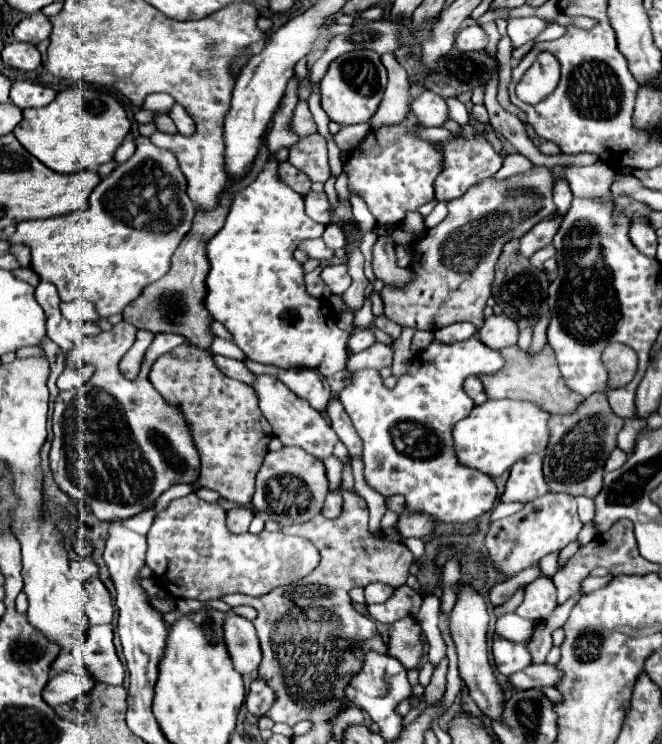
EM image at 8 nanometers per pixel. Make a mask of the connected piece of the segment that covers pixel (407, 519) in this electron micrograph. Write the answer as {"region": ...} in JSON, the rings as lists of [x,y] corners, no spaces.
{"region":[[[404,511],[402,517],[400,517],[400,521],[398,521],[398,527],[400,527],[400,533],[404,537],[418,537],[418,539],[422,539],[428,533],[434,531],[436,523],[430,517],[426,517],[426,515]]]}

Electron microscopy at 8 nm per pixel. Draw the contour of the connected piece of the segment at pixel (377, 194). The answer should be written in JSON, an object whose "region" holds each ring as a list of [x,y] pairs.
{"region":[[[410,113],[400,125],[372,129],[350,153],[344,167],[348,173],[348,189],[368,203],[378,223],[398,223],[408,209],[418,209],[434,199],[434,179],[442,169],[442,155],[430,141],[422,141],[414,135],[414,125],[418,125],[418,119]]]}

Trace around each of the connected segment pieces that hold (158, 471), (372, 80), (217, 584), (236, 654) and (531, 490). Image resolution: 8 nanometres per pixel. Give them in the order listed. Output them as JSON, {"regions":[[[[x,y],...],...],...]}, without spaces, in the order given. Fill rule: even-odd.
{"regions":[[[[124,321],[114,325],[110,331],[102,331],[96,337],[82,339],[80,345],[70,349],[68,361],[76,367],[94,365],[96,371],[84,387],[80,387],[78,391],[60,393],[54,403],[54,441],[50,449],[50,469],[54,481],[66,495],[86,505],[100,521],[122,521],[134,517],[150,509],[168,487],[176,483],[194,483],[200,473],[200,457],[196,445],[192,443],[188,423],[184,423],[184,413],[180,411],[180,407],[170,407],[170,403],[164,403],[164,397],[152,387],[148,379],[152,363],[162,353],[172,351],[174,347],[184,343],[184,335],[156,333],[144,357],[140,375],[134,381],[128,381],[122,377],[118,363],[134,345],[134,339],[136,327]]],[[[350,51],[334,59],[328,67],[328,73],[320,81],[322,109],[330,117],[330,121],[338,125],[354,125],[366,123],[378,109],[384,89],[386,89],[386,67],[380,61],[380,55],[374,51]]],[[[188,493],[186,497],[170,501],[170,505],[154,517],[152,529],[148,531],[148,555],[146,563],[154,571],[154,579],[158,585],[170,593],[174,599],[218,599],[228,593],[244,593],[252,597],[260,597],[270,593],[276,587],[290,585],[306,577],[320,561],[318,549],[302,537],[286,535],[282,531],[262,531],[258,535],[244,533],[232,535],[226,529],[226,509],[220,503],[206,503],[196,493]]],[[[228,613],[224,621],[224,639],[226,639],[228,655],[232,657],[234,669],[240,675],[246,675],[258,669],[262,661],[262,651],[260,651],[260,641],[252,621],[240,615]]],[[[532,453],[524,455],[512,469],[506,483],[506,491],[500,497],[502,503],[518,501],[518,503],[530,503],[532,499],[548,493],[548,485],[542,477],[542,455]]]]}

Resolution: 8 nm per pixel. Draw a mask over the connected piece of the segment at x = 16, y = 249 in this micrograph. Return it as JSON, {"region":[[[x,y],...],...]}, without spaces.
{"region":[[[12,245],[12,255],[20,263],[20,267],[30,267],[30,251],[26,245]]]}

